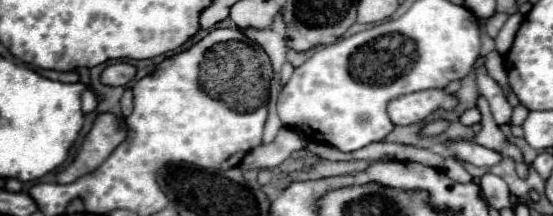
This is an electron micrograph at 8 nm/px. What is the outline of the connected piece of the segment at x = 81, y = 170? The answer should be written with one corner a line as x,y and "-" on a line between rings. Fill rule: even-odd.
110,113
98,115
94,121
92,131
86,135
80,153
72,161
72,165
56,175
58,183
72,183
80,175
86,175
88,171
94,171
108,159
108,155
126,139
126,127
122,127
122,121

